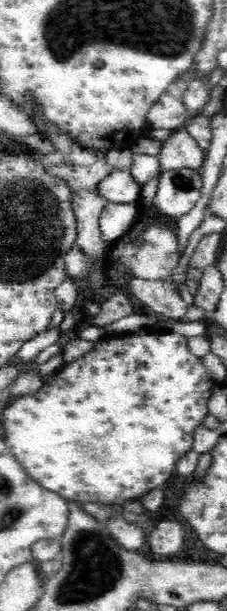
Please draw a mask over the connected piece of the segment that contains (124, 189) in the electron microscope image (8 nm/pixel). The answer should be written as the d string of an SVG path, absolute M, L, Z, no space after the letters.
M115 168L98 184L99 194L108 202L139 203L141 200L141 187L134 179L131 169L121 170Z

